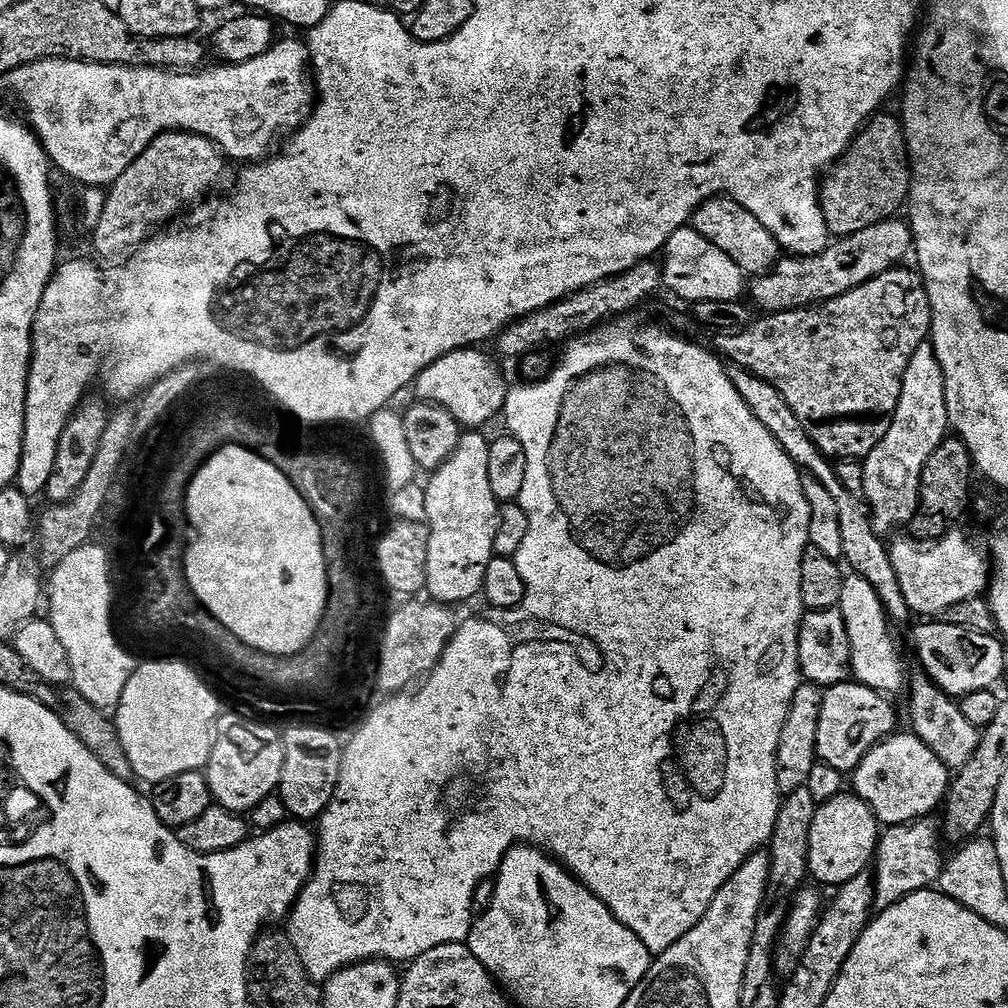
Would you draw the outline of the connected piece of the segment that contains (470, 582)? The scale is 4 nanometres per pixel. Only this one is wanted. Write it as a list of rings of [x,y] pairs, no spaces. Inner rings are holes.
[[[468,430],[461,435],[458,446],[454,450],[454,454],[450,454],[450,458],[445,464],[438,469],[437,472],[431,473],[427,477],[428,489],[424,492],[424,516],[428,526],[428,557],[426,558],[426,592],[435,603],[447,604],[449,606],[457,606],[463,600],[472,600],[475,596],[481,595],[484,579],[486,578],[486,566],[490,566],[494,555],[494,534],[498,530],[498,522],[500,521],[500,504],[494,498],[494,490],[490,490],[490,474],[488,467],[490,466],[490,450],[488,449],[489,437],[484,437],[485,433],[480,430]]]

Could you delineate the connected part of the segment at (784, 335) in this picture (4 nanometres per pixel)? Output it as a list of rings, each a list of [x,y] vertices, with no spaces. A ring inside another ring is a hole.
[[[904,267],[891,268],[870,282],[813,307],[773,312],[753,319],[746,330],[717,335],[715,351],[729,365],[744,368],[770,382],[770,386],[782,394],[786,406],[794,410],[798,422],[802,422],[806,434],[810,434],[822,455],[836,462],[863,461],[874,446],[886,438],[892,415],[898,410],[898,398],[902,398],[906,366],[910,366],[914,350],[926,343],[932,330],[930,298],[926,294],[924,279],[919,271]]]

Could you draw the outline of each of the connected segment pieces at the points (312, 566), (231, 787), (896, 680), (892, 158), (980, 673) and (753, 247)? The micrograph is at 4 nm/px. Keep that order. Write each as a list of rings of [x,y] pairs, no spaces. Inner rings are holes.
[[[230,450],[229,452],[219,452],[216,460],[208,464],[200,472],[199,478],[194,478],[192,485],[191,502],[188,503],[192,508],[192,521],[196,537],[192,544],[192,549],[186,554],[186,570],[188,576],[192,576],[192,585],[196,587],[196,592],[200,592],[202,602],[208,604],[212,612],[216,612],[219,620],[224,620],[227,628],[232,628],[232,633],[244,636],[244,640],[252,644],[260,644],[260,648],[265,648],[267,652],[292,652],[312,636],[312,628],[316,626],[316,620],[320,620],[320,608],[323,607],[322,598],[322,571],[323,561],[320,559],[320,535],[316,532],[316,524],[312,524],[312,516],[308,516],[308,508],[300,501],[300,496],[284,484],[284,476],[280,472],[272,472],[271,459],[263,460],[259,451]]]
[[[221,715],[216,721],[212,753],[206,775],[217,805],[237,814],[248,814],[262,798],[279,789],[284,761],[284,737],[270,725],[256,726],[244,716]]]
[[[849,575],[842,585],[839,609],[842,618],[846,618],[846,634],[850,634],[851,675],[875,692],[893,694],[899,688],[901,691],[906,684],[906,673],[900,669],[900,656],[896,653],[896,644],[892,641],[891,634],[888,633],[890,621],[874,588],[862,577]]]
[[[877,114],[860,129],[842,162],[837,163],[820,180],[820,216],[826,218],[826,226],[833,237],[853,236],[858,230],[866,230],[883,220],[891,220],[896,212],[908,203],[908,191],[912,188],[912,169],[908,158],[908,143],[904,137],[904,126],[899,115]]]
[[[920,622],[916,628],[916,652],[920,655],[921,664],[919,667],[937,687],[952,698],[995,685],[995,680],[1004,672],[1004,648],[999,642],[1001,643],[995,635],[943,622]]]
[[[713,198],[705,201],[692,216],[690,226],[698,230],[702,238],[714,242],[718,250],[730,254],[730,258],[734,258],[734,262],[738,262],[740,269],[749,277],[755,278],[761,272],[769,272],[777,260],[781,259],[782,249],[770,230],[766,230],[766,226],[762,226],[762,222],[758,222],[750,210],[738,206],[738,202],[733,200]]]

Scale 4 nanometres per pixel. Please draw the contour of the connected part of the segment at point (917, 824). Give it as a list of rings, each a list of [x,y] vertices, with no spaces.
[[[935,819],[913,820],[911,824],[894,824],[880,833],[874,857],[874,879],[876,881],[876,908],[893,908],[910,894],[931,889],[937,883],[946,863],[940,853],[942,832]]]

